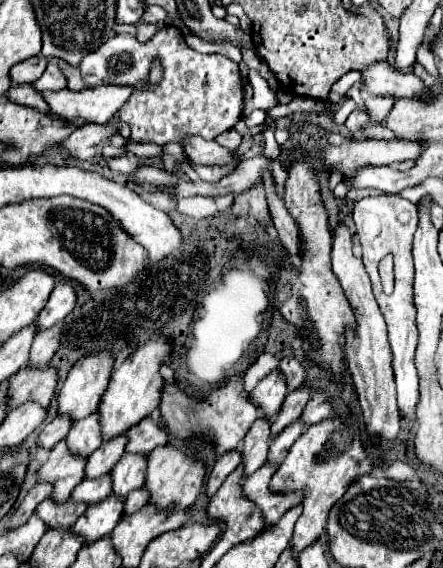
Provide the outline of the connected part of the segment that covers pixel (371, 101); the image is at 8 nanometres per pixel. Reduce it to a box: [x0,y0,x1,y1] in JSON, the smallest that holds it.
[365,97,395,123]

